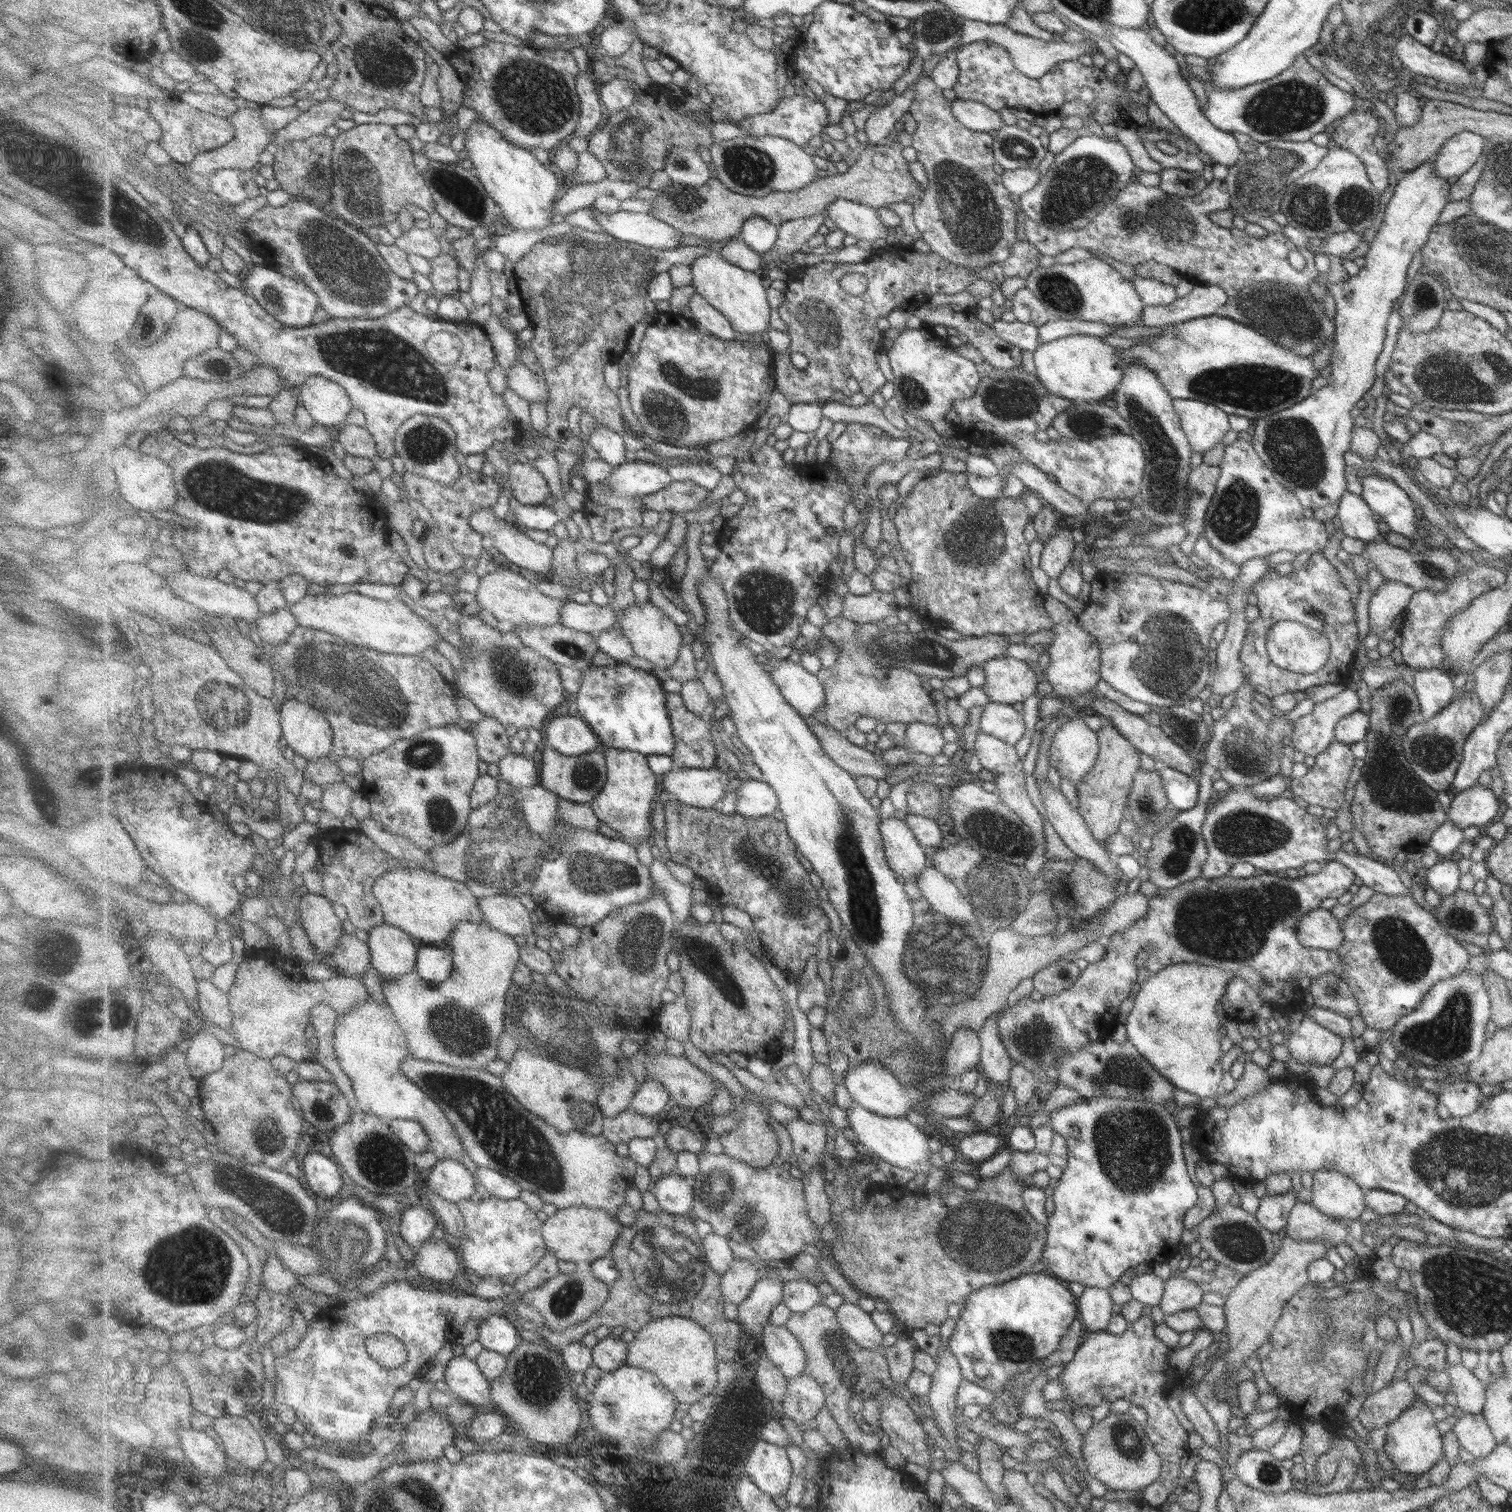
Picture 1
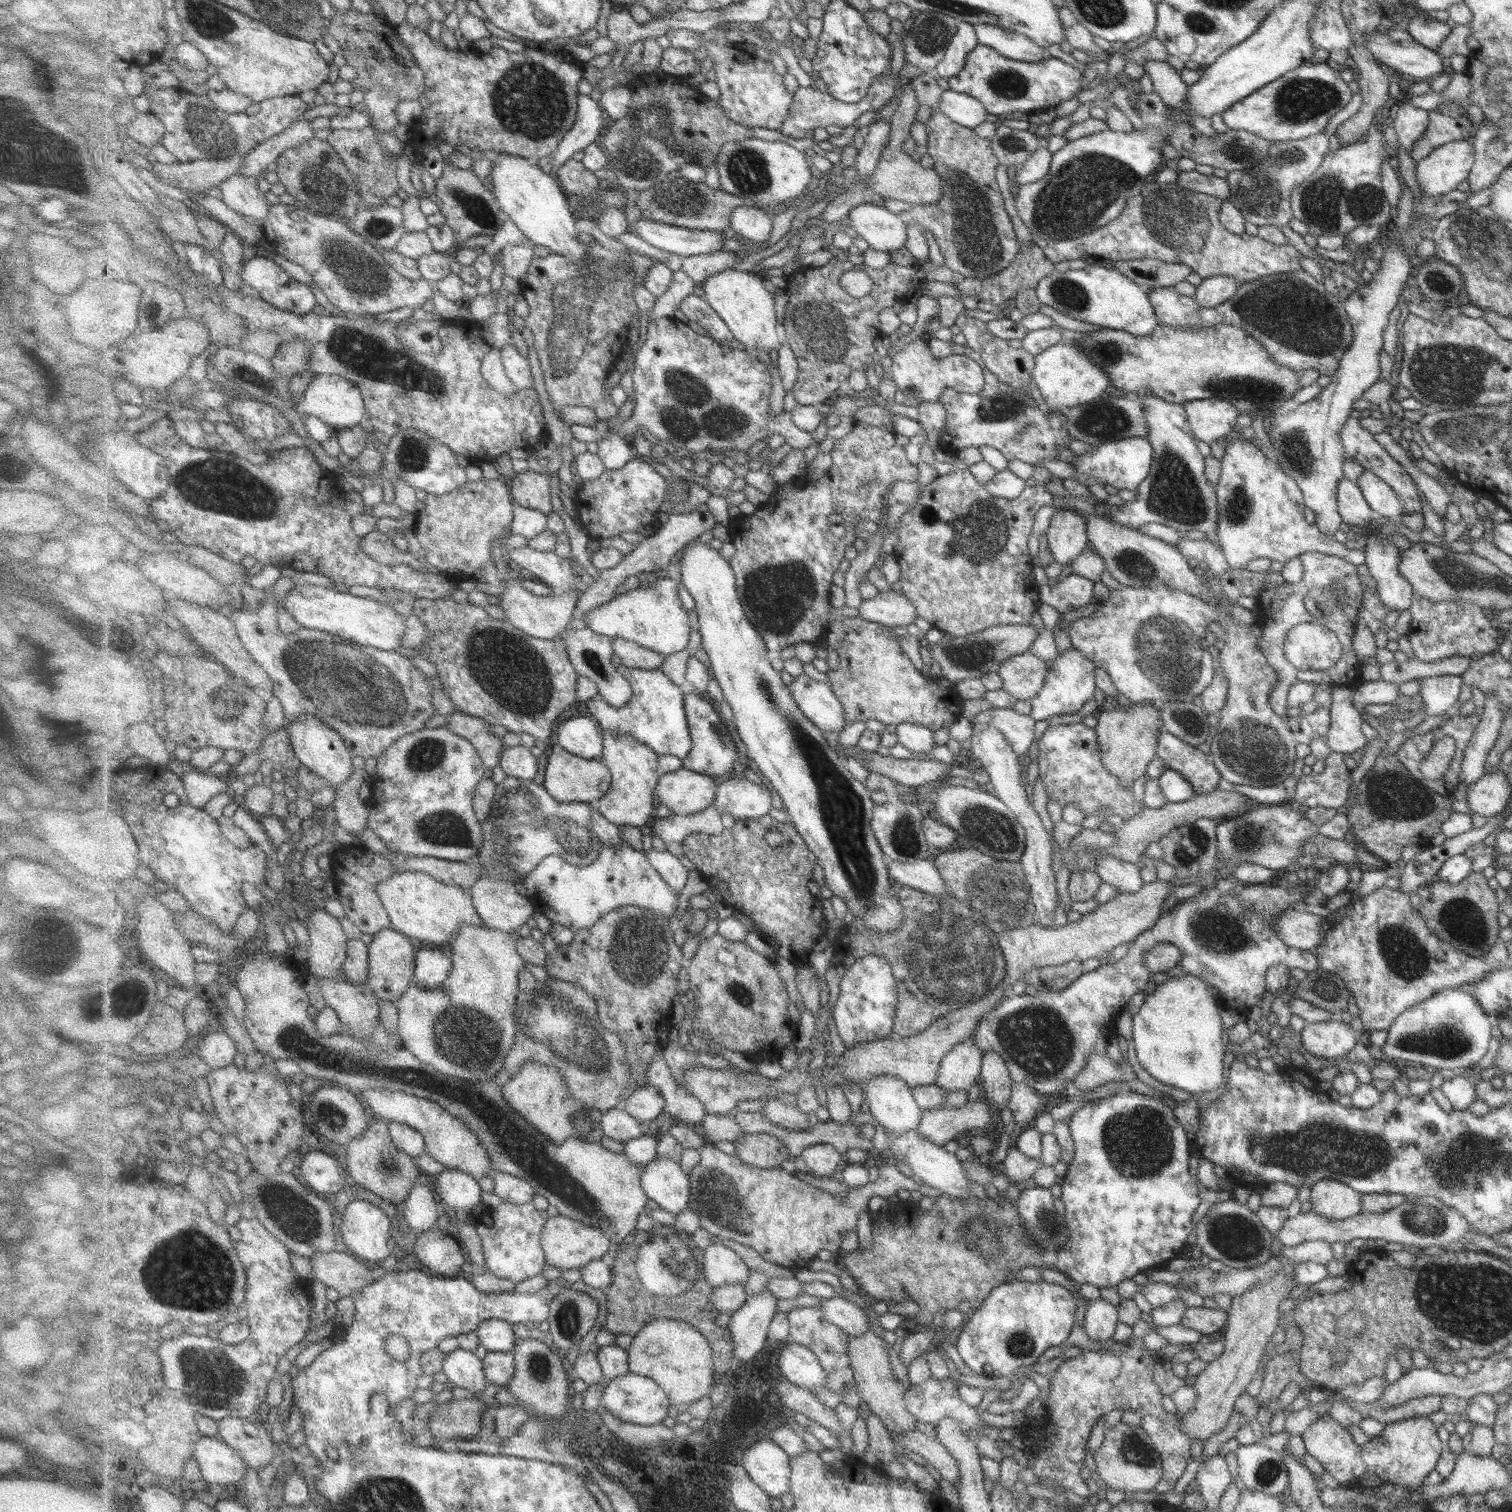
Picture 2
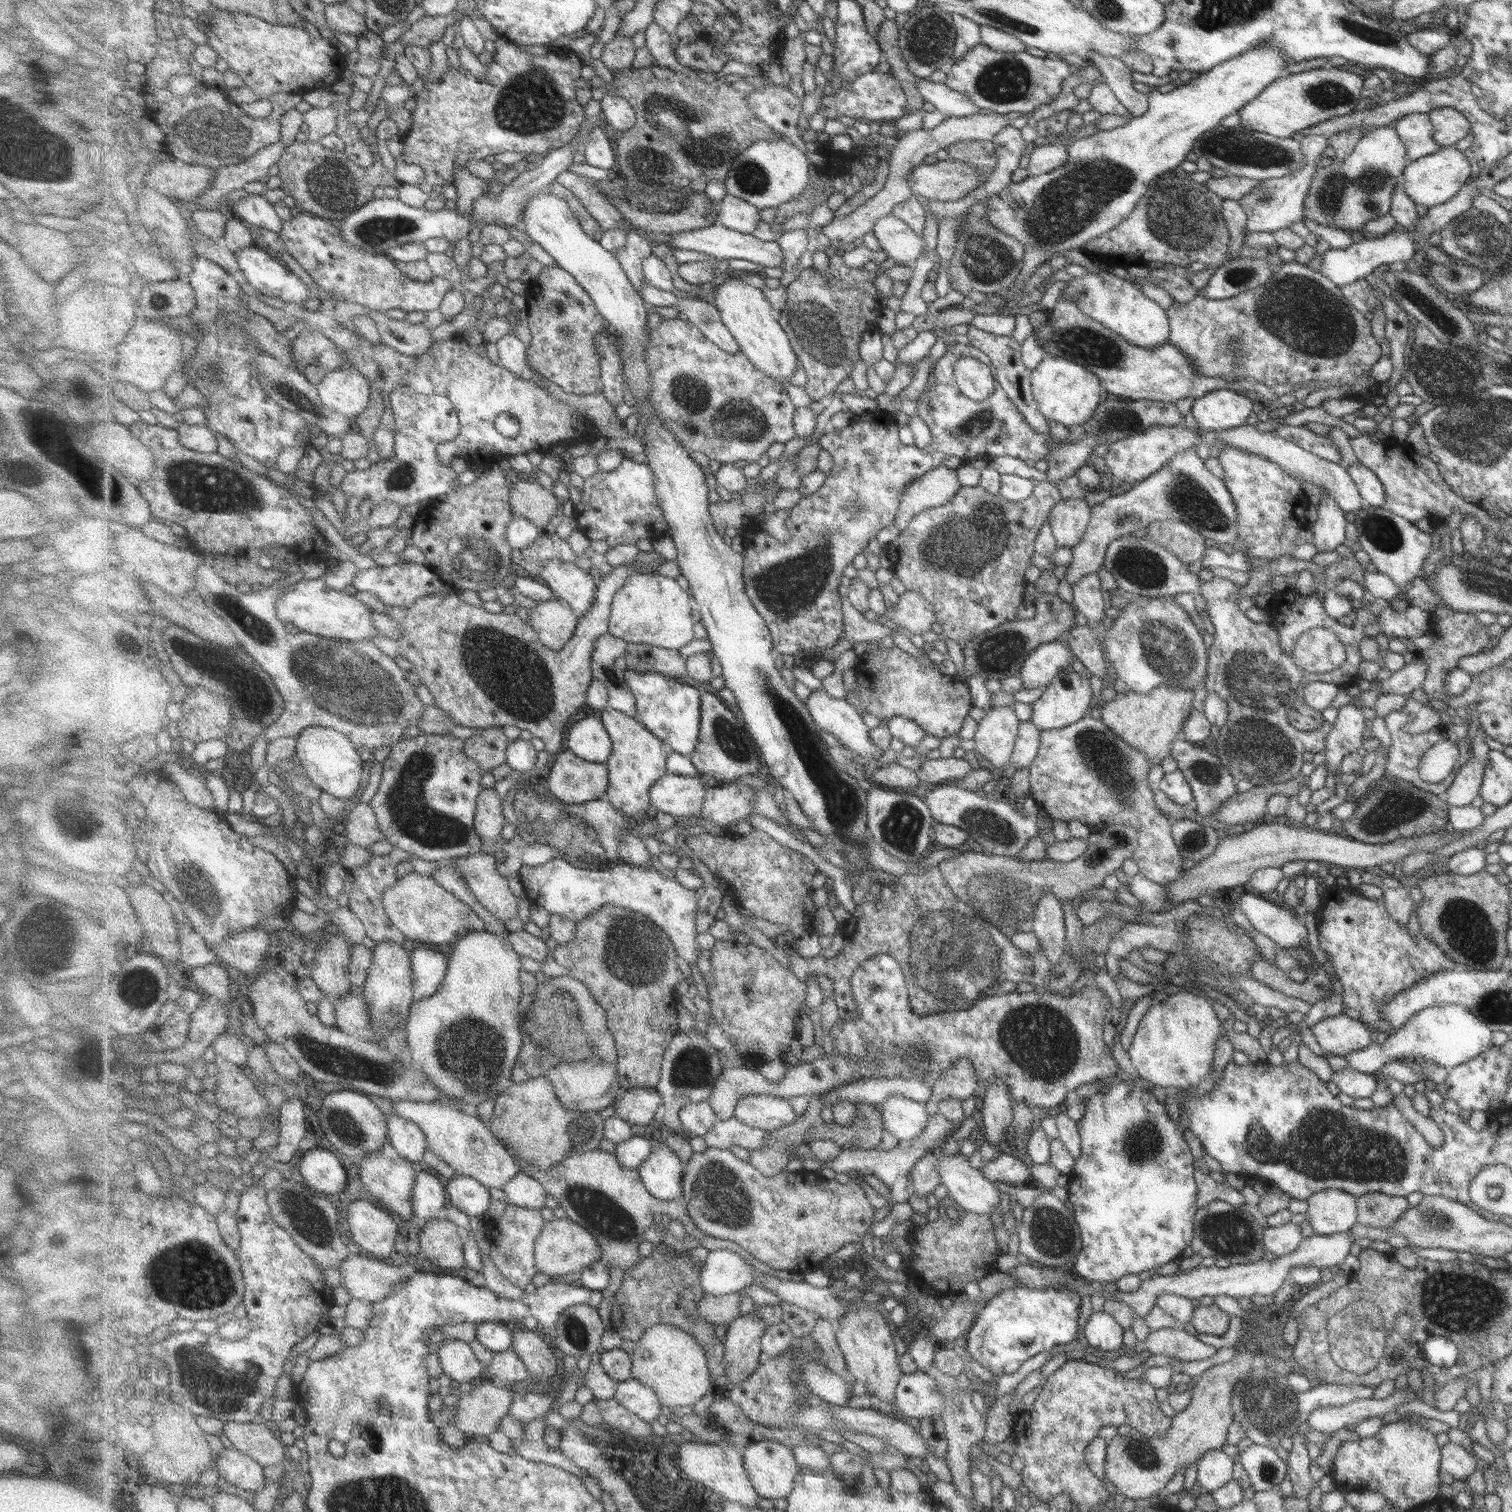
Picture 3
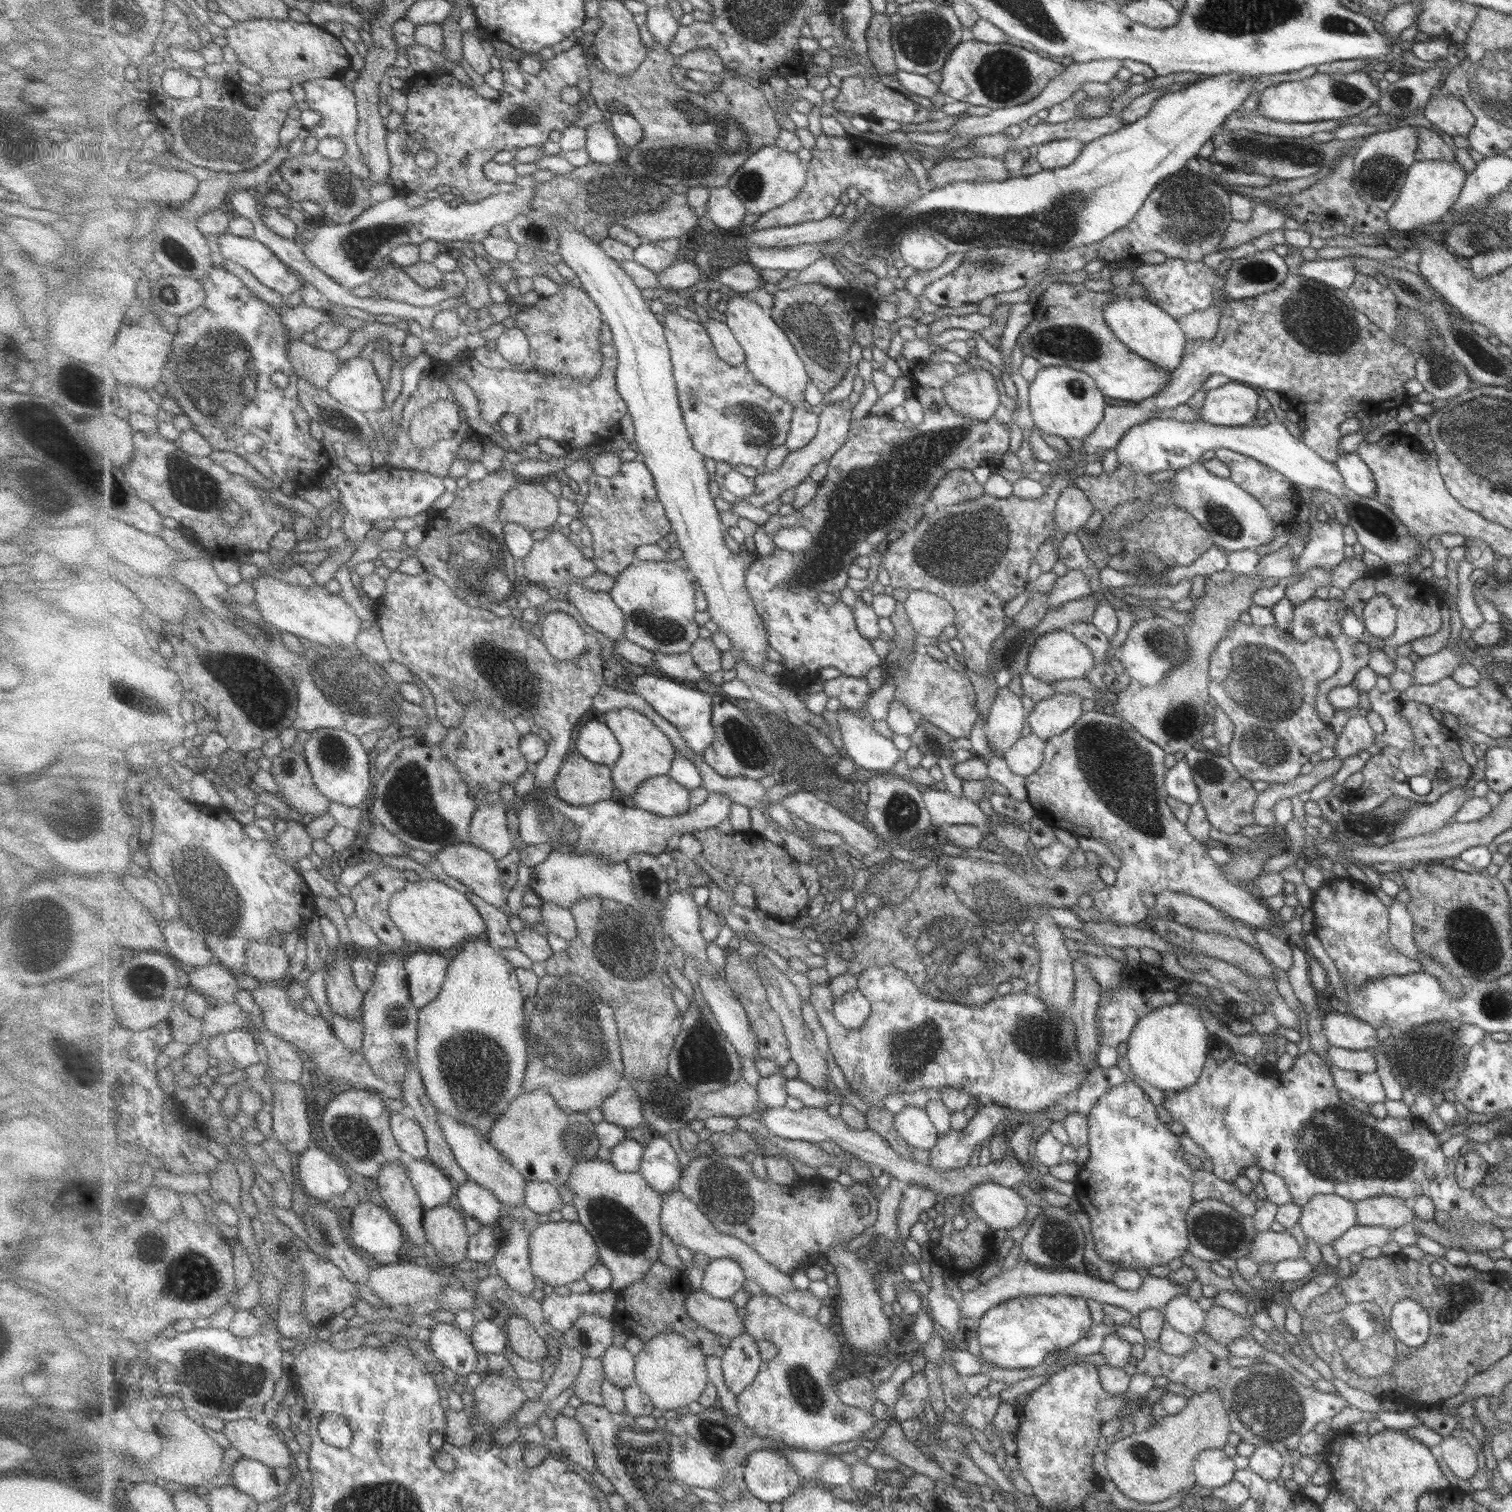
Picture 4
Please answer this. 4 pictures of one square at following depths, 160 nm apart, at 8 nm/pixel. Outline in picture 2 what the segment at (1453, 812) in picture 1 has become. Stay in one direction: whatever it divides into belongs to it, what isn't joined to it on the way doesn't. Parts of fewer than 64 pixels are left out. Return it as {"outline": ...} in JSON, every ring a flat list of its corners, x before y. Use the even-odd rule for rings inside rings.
{"outline":[[1500,769,1484,773,1466,788,1468,814,1479,814,1491,818,1501,813,1511,794,1511,785,1506,774]]}

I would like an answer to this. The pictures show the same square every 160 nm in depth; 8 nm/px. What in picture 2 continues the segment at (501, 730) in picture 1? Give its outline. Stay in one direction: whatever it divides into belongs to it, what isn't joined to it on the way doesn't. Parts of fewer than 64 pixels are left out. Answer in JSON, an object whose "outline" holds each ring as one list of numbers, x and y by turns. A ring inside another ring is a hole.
{"outline":[[455,711,448,714,445,725,451,732,474,743,487,769,493,770,500,766,501,753,505,745,501,738,491,733,490,724,486,720]]}

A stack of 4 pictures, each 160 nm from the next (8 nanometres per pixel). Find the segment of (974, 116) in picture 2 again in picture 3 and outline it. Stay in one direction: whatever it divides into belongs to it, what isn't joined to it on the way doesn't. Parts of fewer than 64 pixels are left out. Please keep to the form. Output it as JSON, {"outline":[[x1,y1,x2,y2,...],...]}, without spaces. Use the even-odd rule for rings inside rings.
{"outline":[[929,79,918,80,919,92,925,101,932,104,935,109,946,118,961,118,976,115,980,108,968,96,949,88,946,83,932,82]]}

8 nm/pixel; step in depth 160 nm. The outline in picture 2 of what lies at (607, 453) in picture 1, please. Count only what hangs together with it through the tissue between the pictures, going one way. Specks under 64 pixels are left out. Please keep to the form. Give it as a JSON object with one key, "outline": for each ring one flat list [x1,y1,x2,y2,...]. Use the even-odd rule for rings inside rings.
{"outline":[[618,433,601,439,597,453,608,470,621,469,636,457,630,439,623,438]]}

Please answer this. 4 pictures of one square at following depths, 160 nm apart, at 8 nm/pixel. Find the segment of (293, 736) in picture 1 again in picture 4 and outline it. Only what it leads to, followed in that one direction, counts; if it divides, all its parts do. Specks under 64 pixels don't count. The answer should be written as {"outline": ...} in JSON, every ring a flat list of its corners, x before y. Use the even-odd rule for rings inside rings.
{"outline":[[322,728,311,732,303,753,310,766,314,783,331,801,349,807,361,807,367,802,369,790,375,784,371,774,369,752,363,748,359,736,343,729]]}

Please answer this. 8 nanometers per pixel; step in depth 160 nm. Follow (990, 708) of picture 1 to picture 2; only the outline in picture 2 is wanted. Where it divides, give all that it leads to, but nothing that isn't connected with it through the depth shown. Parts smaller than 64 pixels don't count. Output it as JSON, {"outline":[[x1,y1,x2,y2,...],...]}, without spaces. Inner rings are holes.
{"outline":[[992,708,974,716,975,724,988,724,1003,732,1004,739,1021,760,1032,754,1033,724,1030,715,1018,714,1011,708]]}

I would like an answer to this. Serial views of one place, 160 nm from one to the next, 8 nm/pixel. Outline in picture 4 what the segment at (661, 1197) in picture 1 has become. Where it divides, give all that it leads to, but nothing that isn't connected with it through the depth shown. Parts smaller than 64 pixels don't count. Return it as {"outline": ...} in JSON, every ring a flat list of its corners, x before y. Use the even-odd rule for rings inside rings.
{"outline":[[655,1135,644,1148,640,1173,663,1195,678,1189,684,1170,666,1135]]}

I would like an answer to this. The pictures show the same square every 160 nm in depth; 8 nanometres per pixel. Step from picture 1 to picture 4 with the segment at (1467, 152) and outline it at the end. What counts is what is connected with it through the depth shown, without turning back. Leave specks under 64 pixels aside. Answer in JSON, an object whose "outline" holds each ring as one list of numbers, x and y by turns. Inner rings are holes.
{"outline":[[1422,160,1407,169,1404,183,1391,206,1385,211,1388,225,1393,232,1400,236,1408,230,1422,229,1428,224,1441,221,1443,216,1458,197,1460,188,1465,182,1465,171,1457,162,1443,162,1442,160]]}

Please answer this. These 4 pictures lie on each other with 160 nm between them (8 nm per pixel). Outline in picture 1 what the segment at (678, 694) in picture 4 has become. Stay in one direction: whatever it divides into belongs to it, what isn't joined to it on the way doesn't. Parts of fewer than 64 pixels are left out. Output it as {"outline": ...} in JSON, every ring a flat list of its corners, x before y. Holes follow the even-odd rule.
{"outline":[[627,663,600,666,583,670,581,688,576,696,576,706,599,735,602,748,632,750,648,757,672,756,676,741,671,715,666,703,668,692,663,688,663,675,656,671,633,668]]}

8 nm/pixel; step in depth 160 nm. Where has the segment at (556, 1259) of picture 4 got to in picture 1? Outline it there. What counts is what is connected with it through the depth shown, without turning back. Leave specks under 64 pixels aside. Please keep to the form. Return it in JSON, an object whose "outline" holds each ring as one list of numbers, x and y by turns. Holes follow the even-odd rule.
{"outline":[[570,1206,558,1209,544,1221,542,1235,546,1239,549,1251,553,1252,559,1261,592,1263,594,1260,610,1256,619,1233,624,1228,614,1216,601,1210,593,1210,587,1206]]}

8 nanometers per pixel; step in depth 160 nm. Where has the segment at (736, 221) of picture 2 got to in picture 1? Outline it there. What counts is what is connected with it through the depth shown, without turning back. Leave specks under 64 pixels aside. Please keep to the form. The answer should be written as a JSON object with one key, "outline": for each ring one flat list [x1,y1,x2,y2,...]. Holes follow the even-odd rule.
{"outline":[[762,216,748,218,741,232,741,238,759,254,771,250,779,235,780,225,773,224]]}

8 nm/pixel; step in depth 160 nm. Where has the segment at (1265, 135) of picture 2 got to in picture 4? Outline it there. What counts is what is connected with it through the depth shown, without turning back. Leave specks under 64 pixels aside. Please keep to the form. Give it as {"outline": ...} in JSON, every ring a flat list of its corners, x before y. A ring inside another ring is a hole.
{"outline":[[1361,71,1349,74,1317,74,1299,81,1280,82,1263,89,1257,112,1279,122,1319,122,1355,116,1377,102,1380,89,1371,83,1370,75]]}

